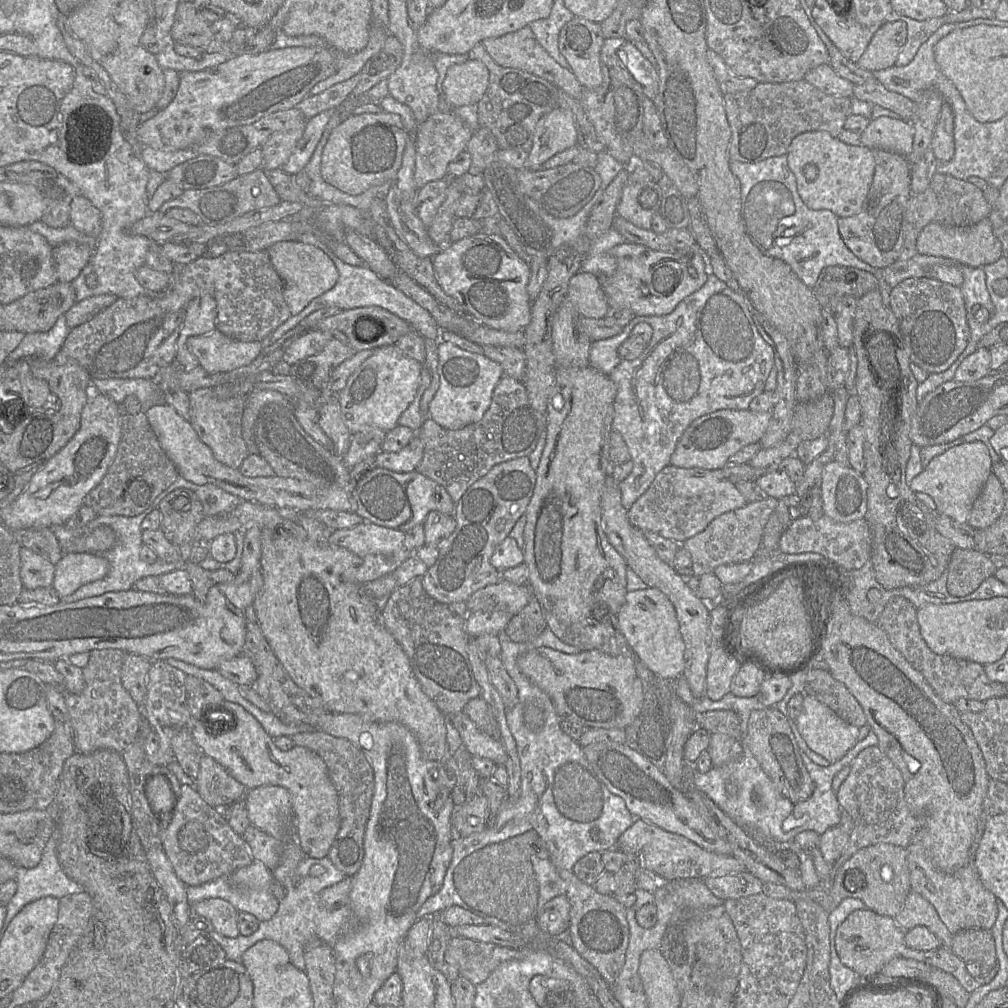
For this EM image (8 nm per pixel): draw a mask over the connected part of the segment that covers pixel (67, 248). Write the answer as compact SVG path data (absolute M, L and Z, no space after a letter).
M65 242L53 248L58 282L72 282L91 261L94 251L77 242Z

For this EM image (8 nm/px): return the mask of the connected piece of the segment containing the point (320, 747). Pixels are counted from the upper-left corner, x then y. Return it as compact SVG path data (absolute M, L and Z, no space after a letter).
M322 730L297 733L291 738L295 746L305 747L318 754L328 768L338 793L340 828L327 857L347 877L353 876L360 869L364 858L364 835L374 794L373 768L363 752L345 738L332 736Z

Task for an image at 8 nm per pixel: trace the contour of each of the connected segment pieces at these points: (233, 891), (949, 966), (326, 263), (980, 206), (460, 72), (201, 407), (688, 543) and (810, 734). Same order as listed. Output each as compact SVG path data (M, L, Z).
M253 860L250 865L237 869L229 875L202 885L187 886L187 899L192 906L204 899L221 898L231 903L238 911L253 914L261 922L271 919L280 905L280 900L271 891L271 885L274 882L277 881L272 871L262 862Z
M904 945L903 948L901 949L900 956L907 959L914 959L920 962L924 962L932 967L936 967L950 973L958 980L961 986L969 993L973 992L981 985L989 983L995 977L998 971L998 965L996 959L996 965L992 967L989 973L987 973L986 975L981 974L981 976L979 977L972 977L966 969L966 963L962 959L960 959L957 955L955 955L950 949L941 946L933 950L924 951L924 950L911 949L908 946Z
M280 241L266 251L283 281L283 297L292 316L300 313L313 299L332 289L338 279L338 271L333 262L312 245L299 241Z
M936 173L929 187L920 194L912 194L907 208L904 243L899 260L907 261L918 254L916 242L922 229L930 223L948 227L974 225L988 218L992 208L984 199L983 192L975 185L950 175Z
M469 59L449 67L442 83L446 100L452 108L475 105L481 100L489 82L487 67Z
M199 388L189 392L189 400L189 422L201 441L212 450L216 460L230 468L239 469L249 454L247 444L242 436L245 397L222 399L211 388Z
M769 496L761 501L747 503L742 508L715 518L705 530L680 544L691 555L693 574L713 573L720 565L751 561L760 550L763 530L777 502L777 499Z
M810 695L804 697L802 711L794 722L809 748L830 763L843 758L859 741L859 728L842 720L832 709Z

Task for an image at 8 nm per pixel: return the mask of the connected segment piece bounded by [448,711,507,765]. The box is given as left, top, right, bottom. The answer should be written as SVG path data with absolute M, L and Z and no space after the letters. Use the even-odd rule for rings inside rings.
M464 711L448 716L458 731L463 746L472 756L490 759L496 765L506 765L507 754L501 742L481 732Z

